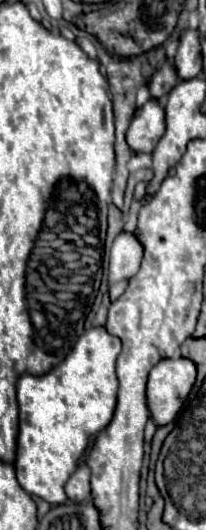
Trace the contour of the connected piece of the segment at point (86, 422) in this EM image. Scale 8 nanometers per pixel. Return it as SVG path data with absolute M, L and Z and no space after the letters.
M104 326L86 330L70 354L42 376L22 374L18 378L20 432L16 450L16 478L20 486L50 504L64 504L64 484L84 456L88 442L104 430L116 408L118 380L114 372L120 354L120 338L106 332Z

